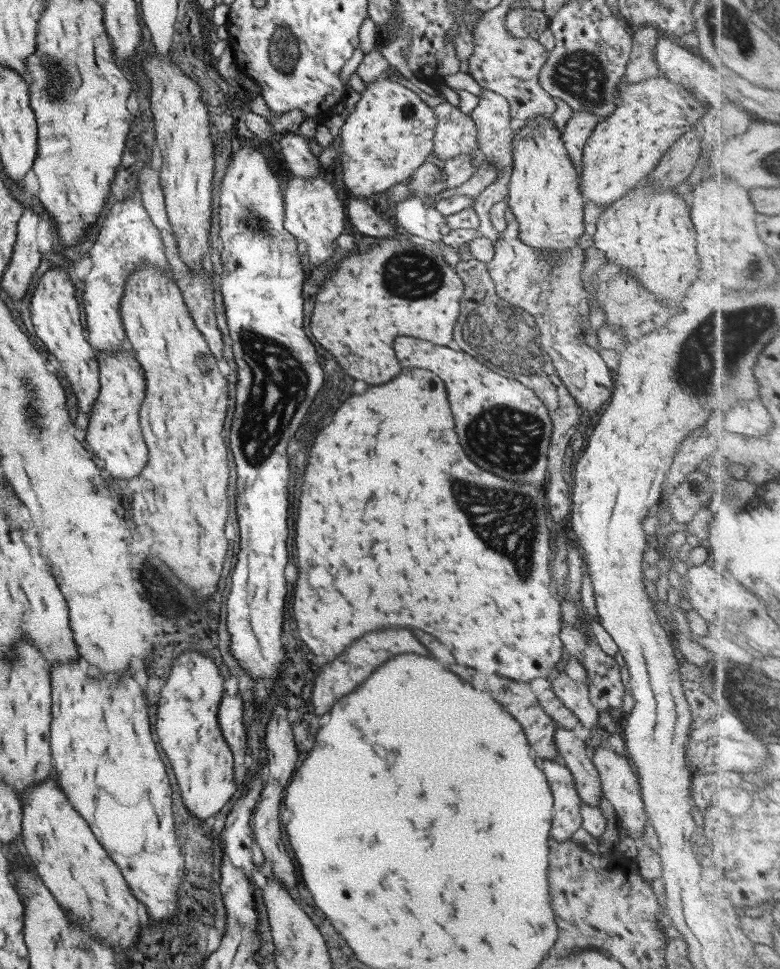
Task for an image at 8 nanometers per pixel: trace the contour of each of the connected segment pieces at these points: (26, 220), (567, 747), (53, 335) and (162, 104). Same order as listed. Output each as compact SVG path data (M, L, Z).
M30 207L23 210L23 216L18 220L17 239L8 268L1 278L2 290L9 294L12 300L20 302L32 282L34 272L40 266L40 249L38 249L38 221L40 214Z
M556 728L555 747L559 761L570 769L579 797L590 806L599 807L603 792L594 763L588 758L586 743L574 735L572 729Z
M48 269L40 278L29 303L36 336L48 348L48 352L56 356L66 374L66 380L70 382L70 388L74 390L80 410L88 414L93 409L101 389L98 356L87 341L86 330L80 323L80 304L76 301L76 288L70 281L68 272Z
M150 56L143 63L143 70L152 82L152 98L150 98L156 141L162 154L162 168L159 181L163 190L165 209L171 229L176 237L180 258L190 270L201 270L204 254L210 251L210 219L212 216L212 173L214 172L214 150L210 128L208 127L208 108L200 96L200 88L196 82L180 72L180 68L172 60L162 60L158 56Z

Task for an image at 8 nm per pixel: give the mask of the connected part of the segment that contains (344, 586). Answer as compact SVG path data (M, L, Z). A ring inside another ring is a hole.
M402 369L394 378L391 378L386 384L380 384L380 386L370 386L364 394L354 394L350 396L332 416L332 422L322 428L318 432L318 436L314 438L314 444L310 448L310 458L308 458L308 466L306 466L306 472L304 472L304 482L302 482L302 494L300 494L300 502L298 502L298 518L296 518L296 558L298 558L298 580L296 580L296 588L294 588L294 606L292 606L292 612L298 620L298 634L300 638L304 640L306 647L310 648L314 654L322 654L326 656L328 662L332 662L346 646L350 646L356 638L360 638L362 634L370 632L370 630L380 630L380 628L392 628L392 626L414 626L414 628L420 628L432 636L436 636L438 640L442 640L444 644L452 644L454 640L466 640L468 642L468 650L470 654L468 656L478 656L478 658L466 658L466 666L472 666L472 668L478 668L478 670L484 670L486 674L508 674L506 678L510 680L522 680L522 682L530 682L532 678L547 678L548 675L556 670L556 664L561 661L563 642L560 638L560 629L562 622L562 606L558 598L552 597L550 592L551 583L551 571L550 566L554 553L552 551L552 539L554 538L553 529L550 526L550 509L546 504L547 496L545 492L545 484L538 486L534 484L528 485L522 482L512 482L510 480L504 480L496 474L488 474L486 470L480 470L474 462L468 460L468 456L464 454L460 442L458 442L458 436L454 432L454 418L447 397L446 387L444 381L431 370L428 369Z

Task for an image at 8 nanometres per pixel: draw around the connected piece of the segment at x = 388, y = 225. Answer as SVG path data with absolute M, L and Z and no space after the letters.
M349 197L345 202L347 217L362 234L378 238L395 234L395 221L386 218L382 212L370 206L366 198Z

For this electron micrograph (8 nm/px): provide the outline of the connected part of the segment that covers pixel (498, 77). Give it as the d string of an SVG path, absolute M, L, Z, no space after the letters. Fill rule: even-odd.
M498 4L484 12L472 30L475 47L474 52L468 58L468 74L482 89L492 90L508 102L510 126L512 130L519 131L538 115L551 118L557 107L554 98L540 87L539 82L539 74L549 57L549 52L538 40L533 38L526 40L512 36L506 30L507 12L508 10L504 12L504 8Z

